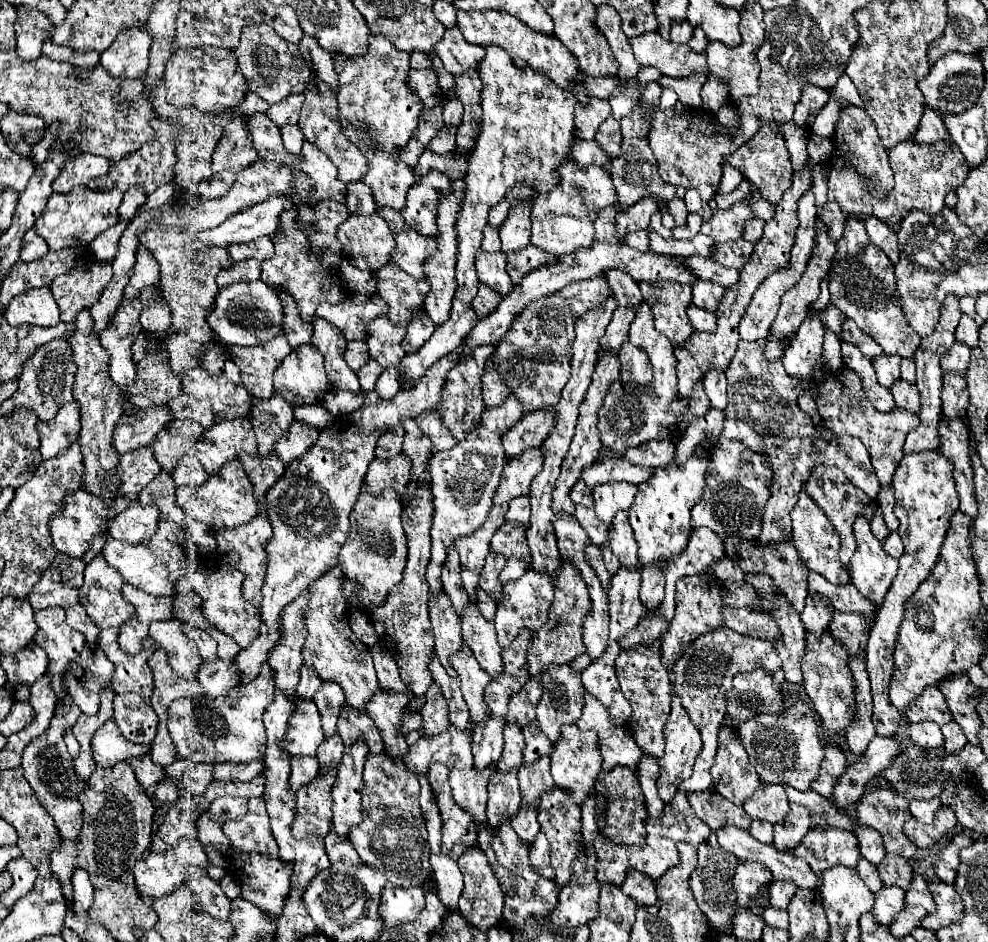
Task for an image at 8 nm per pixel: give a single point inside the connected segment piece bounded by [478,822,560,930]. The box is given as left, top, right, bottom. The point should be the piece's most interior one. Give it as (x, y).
(526, 894)

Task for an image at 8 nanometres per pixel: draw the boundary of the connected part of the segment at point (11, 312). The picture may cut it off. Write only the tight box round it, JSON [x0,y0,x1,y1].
[4,288,60,326]

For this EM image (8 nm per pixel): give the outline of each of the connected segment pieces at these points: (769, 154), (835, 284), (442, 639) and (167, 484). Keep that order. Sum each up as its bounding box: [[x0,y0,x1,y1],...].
[[728,126,792,204],[828,244,920,356],[430,588,464,676],[138,472,188,526]]

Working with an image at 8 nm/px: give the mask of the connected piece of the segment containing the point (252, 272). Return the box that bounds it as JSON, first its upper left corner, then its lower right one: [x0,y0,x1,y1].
[216,260,260,286]

